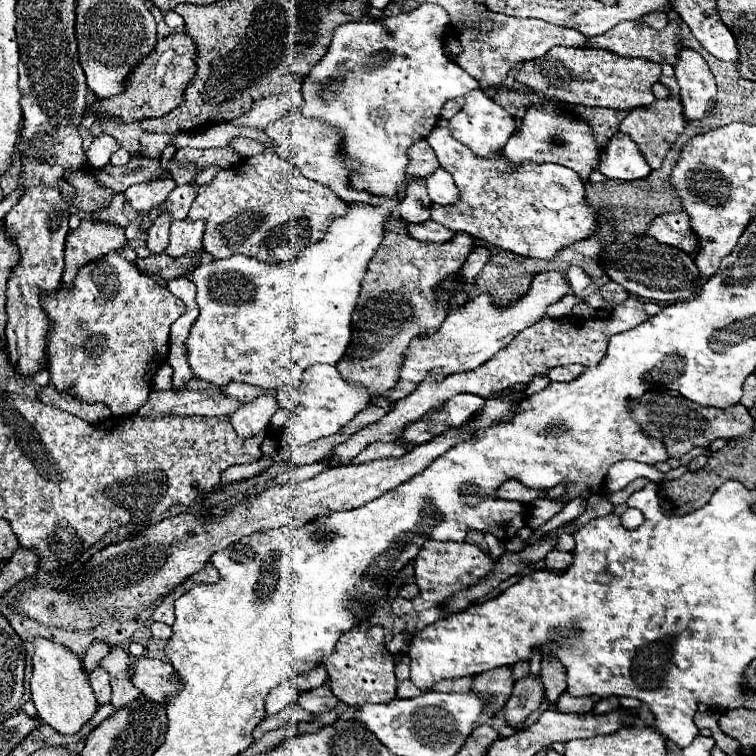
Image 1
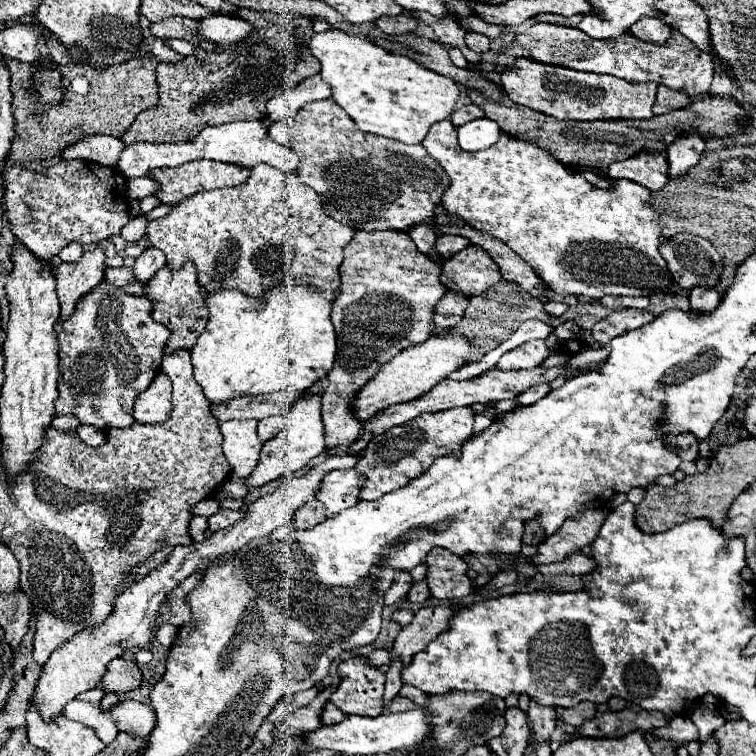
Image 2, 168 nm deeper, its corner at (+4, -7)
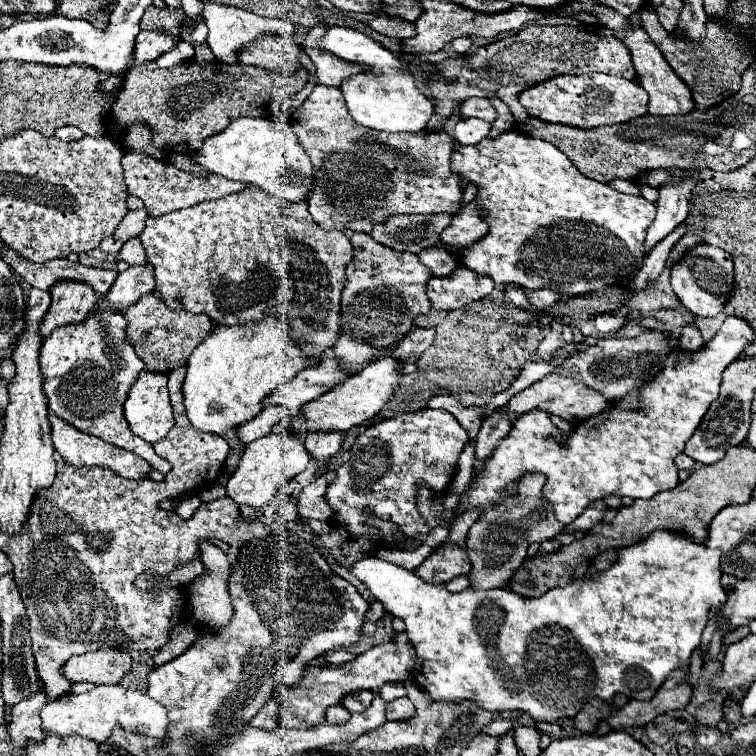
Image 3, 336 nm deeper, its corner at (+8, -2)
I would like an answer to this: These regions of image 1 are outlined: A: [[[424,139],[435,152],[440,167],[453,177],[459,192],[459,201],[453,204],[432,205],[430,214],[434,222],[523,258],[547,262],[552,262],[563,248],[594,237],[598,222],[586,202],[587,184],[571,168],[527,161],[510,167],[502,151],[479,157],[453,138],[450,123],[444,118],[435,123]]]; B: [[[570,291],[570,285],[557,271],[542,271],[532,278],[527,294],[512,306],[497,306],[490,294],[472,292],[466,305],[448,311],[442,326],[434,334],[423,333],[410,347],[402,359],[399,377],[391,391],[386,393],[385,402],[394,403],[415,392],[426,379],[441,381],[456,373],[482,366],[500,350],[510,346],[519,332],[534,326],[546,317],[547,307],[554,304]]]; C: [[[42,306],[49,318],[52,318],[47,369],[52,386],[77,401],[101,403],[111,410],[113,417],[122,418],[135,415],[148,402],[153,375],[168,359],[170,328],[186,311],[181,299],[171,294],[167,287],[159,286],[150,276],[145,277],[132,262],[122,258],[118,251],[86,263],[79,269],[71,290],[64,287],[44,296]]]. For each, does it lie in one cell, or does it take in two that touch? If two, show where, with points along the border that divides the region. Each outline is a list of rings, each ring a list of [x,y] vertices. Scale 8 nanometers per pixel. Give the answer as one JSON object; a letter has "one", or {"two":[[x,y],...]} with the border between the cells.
{"A":"one","B":"one","C":"one"}

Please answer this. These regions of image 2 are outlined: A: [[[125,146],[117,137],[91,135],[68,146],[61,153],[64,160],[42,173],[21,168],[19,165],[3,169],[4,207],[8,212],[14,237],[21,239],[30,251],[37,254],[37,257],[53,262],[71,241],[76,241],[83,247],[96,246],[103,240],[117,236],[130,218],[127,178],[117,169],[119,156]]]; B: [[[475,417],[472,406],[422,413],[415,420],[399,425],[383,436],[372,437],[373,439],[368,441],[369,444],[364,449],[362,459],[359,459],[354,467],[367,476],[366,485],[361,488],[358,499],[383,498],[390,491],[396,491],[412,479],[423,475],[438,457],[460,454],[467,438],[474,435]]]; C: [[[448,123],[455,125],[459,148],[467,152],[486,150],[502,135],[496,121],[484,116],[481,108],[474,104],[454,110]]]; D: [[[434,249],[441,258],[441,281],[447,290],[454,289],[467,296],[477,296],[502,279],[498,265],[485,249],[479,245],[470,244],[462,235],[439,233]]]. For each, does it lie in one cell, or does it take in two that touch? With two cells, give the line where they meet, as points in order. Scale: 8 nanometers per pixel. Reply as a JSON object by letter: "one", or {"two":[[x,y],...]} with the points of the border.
{"A":{"two":[[64,160],[82,158],[116,168]]},"B":"one","C":{"two":[[483,116],[468,120],[456,128]]},"D":{"two":[[469,243],[453,255],[441,259]]}}

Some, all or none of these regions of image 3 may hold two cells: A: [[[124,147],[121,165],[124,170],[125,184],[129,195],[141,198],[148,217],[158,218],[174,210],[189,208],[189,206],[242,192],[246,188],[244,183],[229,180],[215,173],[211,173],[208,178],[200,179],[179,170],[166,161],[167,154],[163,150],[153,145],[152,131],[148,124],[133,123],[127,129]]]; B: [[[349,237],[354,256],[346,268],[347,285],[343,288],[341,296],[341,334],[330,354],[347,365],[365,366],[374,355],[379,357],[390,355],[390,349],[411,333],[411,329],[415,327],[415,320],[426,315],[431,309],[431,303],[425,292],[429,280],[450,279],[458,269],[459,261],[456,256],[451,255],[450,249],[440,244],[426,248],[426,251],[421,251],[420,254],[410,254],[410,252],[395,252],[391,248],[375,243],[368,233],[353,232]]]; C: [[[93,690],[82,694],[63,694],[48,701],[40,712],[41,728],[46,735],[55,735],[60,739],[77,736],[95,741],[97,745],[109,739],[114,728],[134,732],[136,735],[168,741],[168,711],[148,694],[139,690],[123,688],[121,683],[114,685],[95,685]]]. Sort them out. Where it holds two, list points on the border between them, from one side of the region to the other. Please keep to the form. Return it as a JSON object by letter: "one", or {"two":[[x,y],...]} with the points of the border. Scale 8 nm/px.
{"A":{"two":[[125,148],[138,149],[157,159],[164,158]]},"B":{"two":[[418,254],[418,258],[430,270],[433,277]]},"C":"one"}

